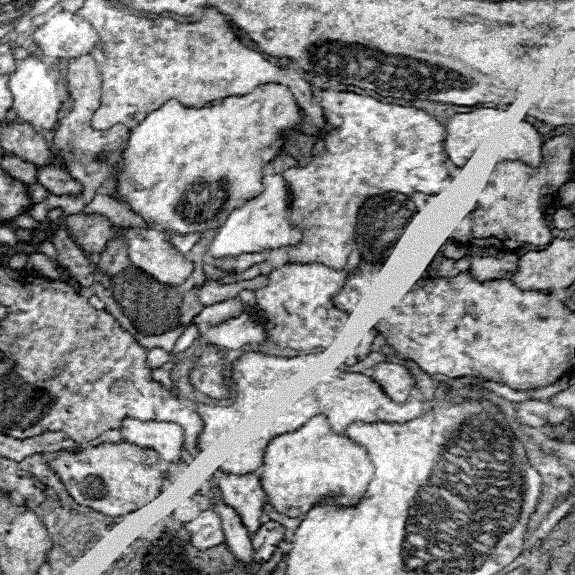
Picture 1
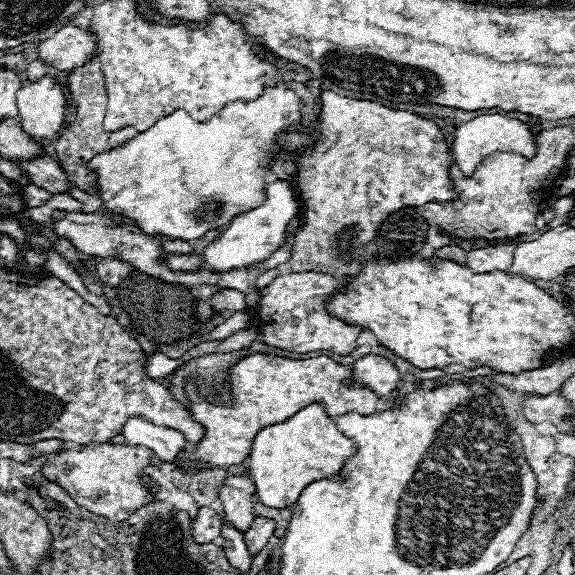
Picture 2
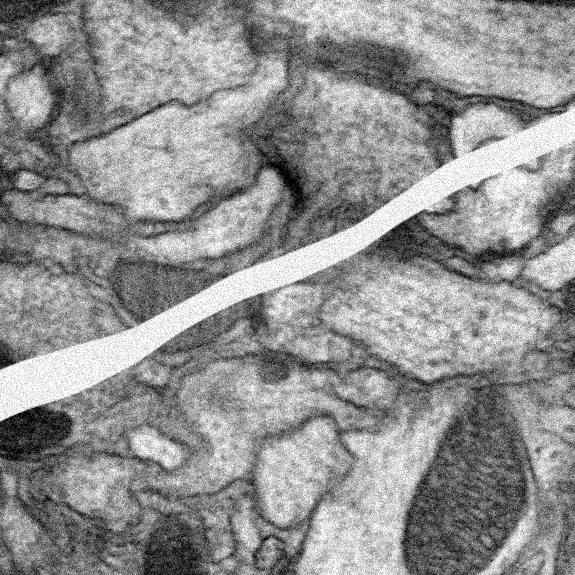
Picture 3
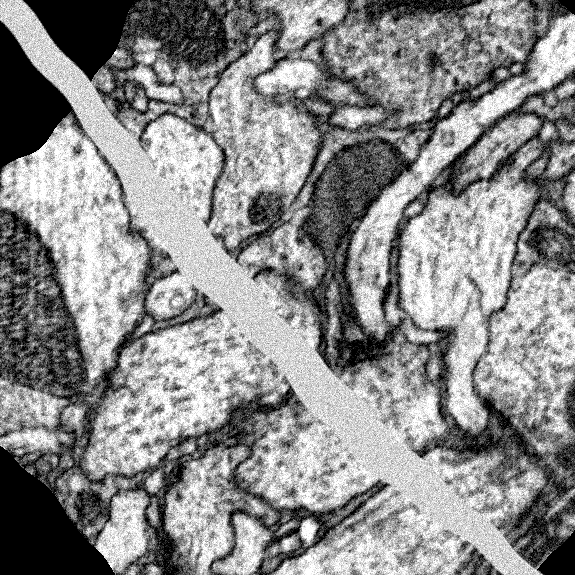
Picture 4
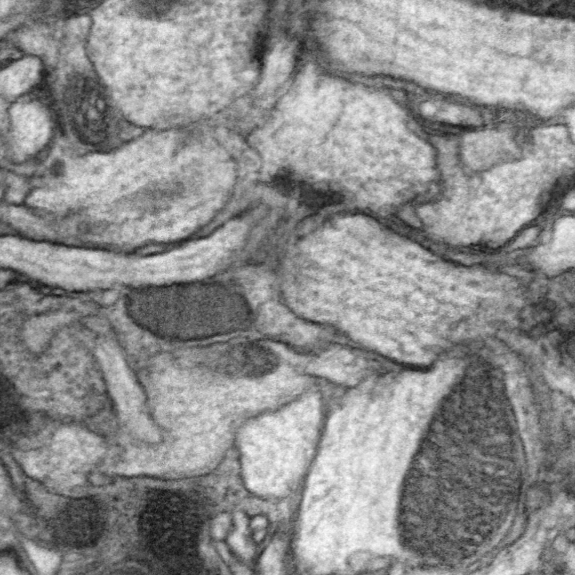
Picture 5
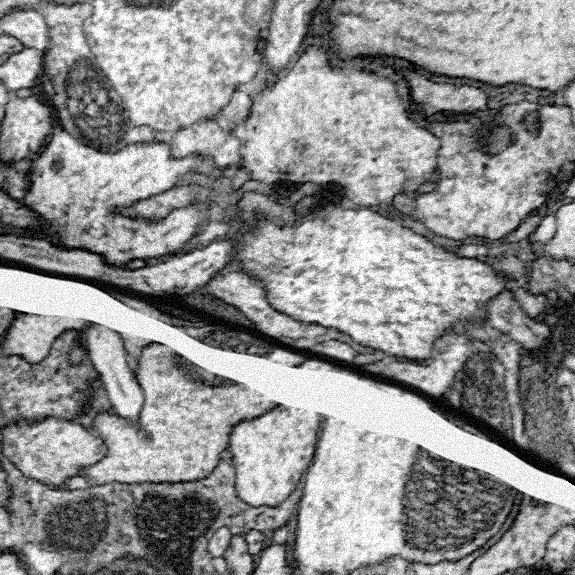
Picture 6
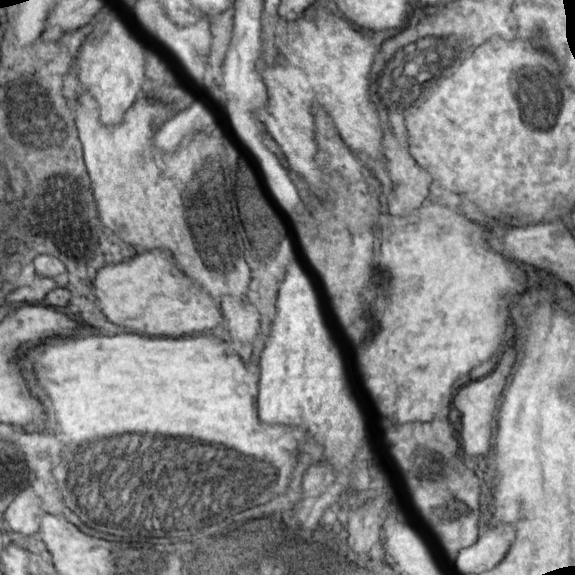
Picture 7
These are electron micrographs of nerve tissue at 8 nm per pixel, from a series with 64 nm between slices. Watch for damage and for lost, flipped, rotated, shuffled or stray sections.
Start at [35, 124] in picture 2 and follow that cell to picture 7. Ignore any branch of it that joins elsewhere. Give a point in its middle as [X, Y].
[375, 3]

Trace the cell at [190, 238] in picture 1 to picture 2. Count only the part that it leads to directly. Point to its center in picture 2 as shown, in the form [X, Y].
[173, 247]

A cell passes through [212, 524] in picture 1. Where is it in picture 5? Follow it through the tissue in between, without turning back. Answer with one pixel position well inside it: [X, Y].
[219, 531]

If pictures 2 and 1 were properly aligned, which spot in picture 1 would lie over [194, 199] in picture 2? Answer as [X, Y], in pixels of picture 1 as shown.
[188, 194]

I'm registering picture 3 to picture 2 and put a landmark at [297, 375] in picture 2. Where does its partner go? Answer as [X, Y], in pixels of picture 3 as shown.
[303, 388]

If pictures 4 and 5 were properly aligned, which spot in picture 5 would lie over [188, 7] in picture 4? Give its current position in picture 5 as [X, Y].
[152, 549]

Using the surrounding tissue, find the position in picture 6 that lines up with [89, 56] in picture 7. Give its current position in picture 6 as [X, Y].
[31, 464]

